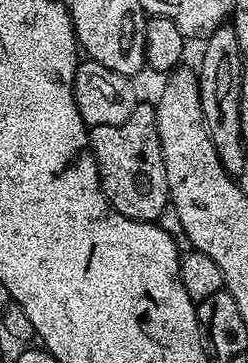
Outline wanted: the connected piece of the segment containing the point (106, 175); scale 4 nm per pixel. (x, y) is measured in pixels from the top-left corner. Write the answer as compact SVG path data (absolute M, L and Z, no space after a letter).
M138 103L137 109L127 118L127 122L115 126L92 126L88 129L89 151L93 153L93 161L97 167L97 177L101 179L101 193L109 201L114 212L123 214L132 220L157 222L162 218L165 208L170 207L169 187L167 186L167 170L163 162L163 146L157 133L157 109L152 103Z

